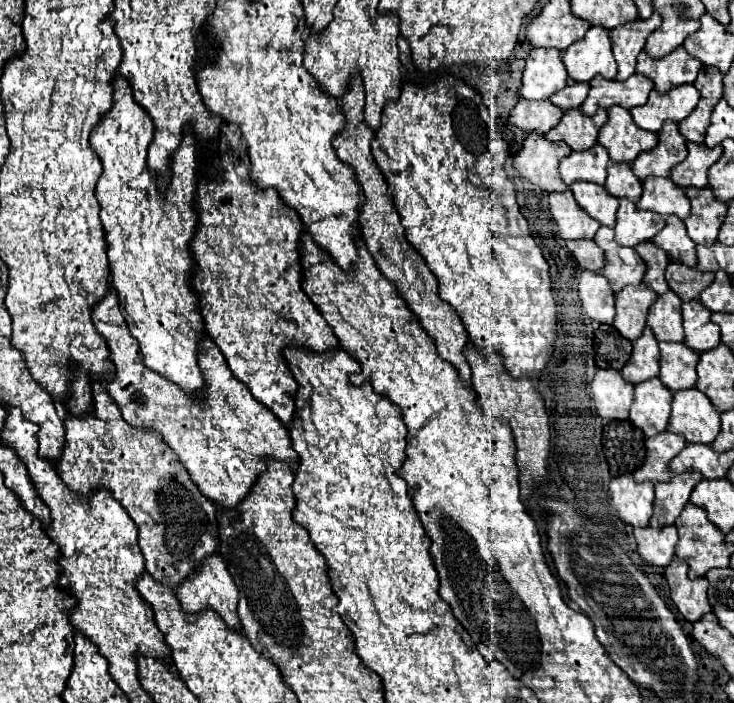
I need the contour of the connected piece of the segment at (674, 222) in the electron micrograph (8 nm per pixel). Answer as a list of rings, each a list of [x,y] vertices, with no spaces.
[[[665,216],[665,228],[659,234],[655,234],[655,238],[651,238],[651,242],[655,242],[655,246],[665,250],[671,260],[683,262],[687,266],[697,264],[695,242],[687,236],[683,220],[675,218],[675,216]]]

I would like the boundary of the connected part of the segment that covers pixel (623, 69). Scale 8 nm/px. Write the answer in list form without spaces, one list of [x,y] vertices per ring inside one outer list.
[[[653,14],[647,20],[635,20],[609,32],[613,42],[613,54],[617,60],[615,80],[627,80],[635,72],[637,54],[643,50],[647,36],[661,24],[661,18]]]

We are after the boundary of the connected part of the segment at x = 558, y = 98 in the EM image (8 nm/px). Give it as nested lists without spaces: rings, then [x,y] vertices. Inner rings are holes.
[[[573,84],[555,92],[549,100],[561,110],[571,110],[583,104],[583,100],[587,98],[587,92],[589,92],[589,84]]]

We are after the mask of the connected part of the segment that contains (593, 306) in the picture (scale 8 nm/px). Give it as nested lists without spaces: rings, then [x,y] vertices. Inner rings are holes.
[[[583,270],[579,276],[577,292],[579,292],[579,300],[581,300],[583,310],[591,320],[595,320],[599,324],[613,322],[615,296],[613,296],[613,290],[611,290],[607,278],[603,278],[601,274]]]

